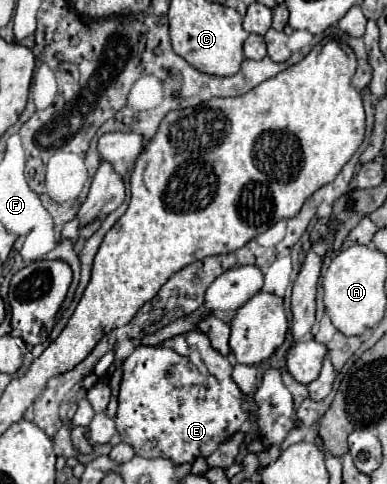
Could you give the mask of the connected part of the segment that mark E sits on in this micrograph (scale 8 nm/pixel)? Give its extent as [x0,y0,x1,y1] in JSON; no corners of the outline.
[115,329,249,465]

